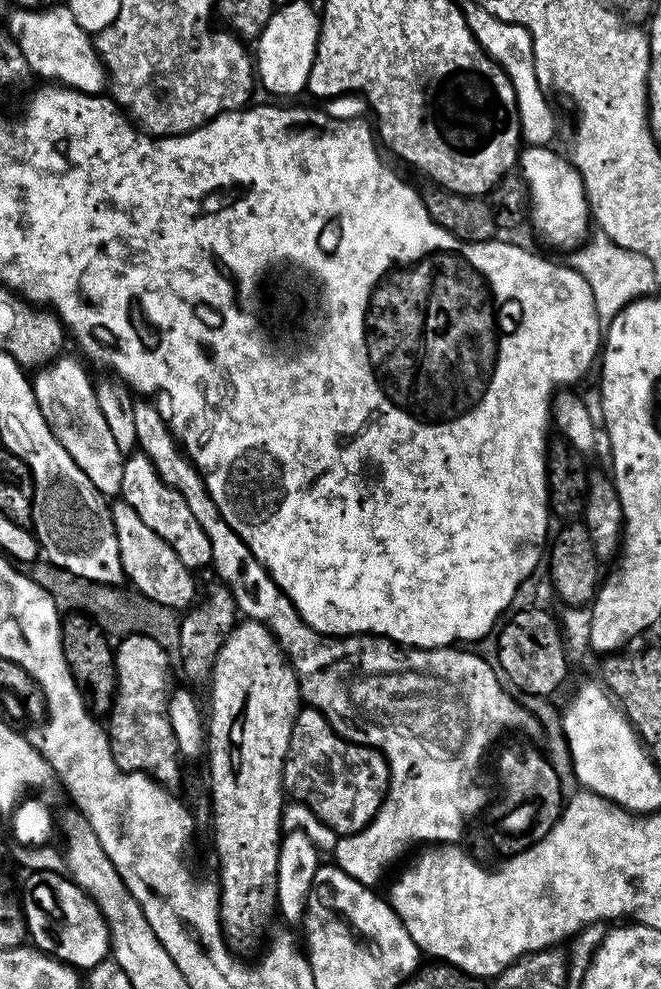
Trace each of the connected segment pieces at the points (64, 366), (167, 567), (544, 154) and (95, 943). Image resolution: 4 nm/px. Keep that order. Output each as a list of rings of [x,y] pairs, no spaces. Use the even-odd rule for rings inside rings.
[[[60,356],[41,367],[35,375],[31,377],[31,382],[34,398],[38,398],[38,410],[42,410],[42,418],[46,418],[66,454],[84,466],[101,464],[104,468],[119,469],[121,457],[113,449],[113,435],[108,432],[106,420],[98,408],[93,381],[81,364]]]
[[[118,498],[110,507],[125,579],[132,582],[133,589],[139,595],[147,596],[169,611],[187,611],[196,600],[196,582],[192,570],[174,554],[168,542],[155,534],[150,526],[146,526],[146,522],[142,521],[129,503]]]
[[[527,145],[520,151],[518,157],[518,168],[521,168],[520,176],[524,180],[528,189],[528,208],[530,211],[530,224],[538,230],[543,230],[543,236],[554,246],[562,246],[573,249],[578,243],[583,241],[590,228],[590,213],[588,203],[585,198],[584,184],[575,178],[575,169],[571,161],[564,155],[552,151],[547,145]]]
[[[31,871],[26,877],[20,901],[33,945],[63,964],[76,960],[74,968],[78,970],[91,970],[103,963],[110,950],[109,930],[90,897],[55,871]]]

